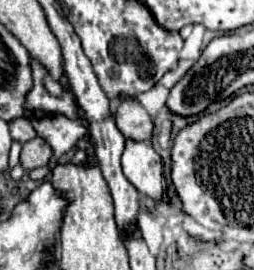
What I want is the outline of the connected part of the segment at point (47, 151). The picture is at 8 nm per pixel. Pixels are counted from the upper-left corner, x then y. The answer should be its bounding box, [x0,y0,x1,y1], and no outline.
[21,138,53,170]

